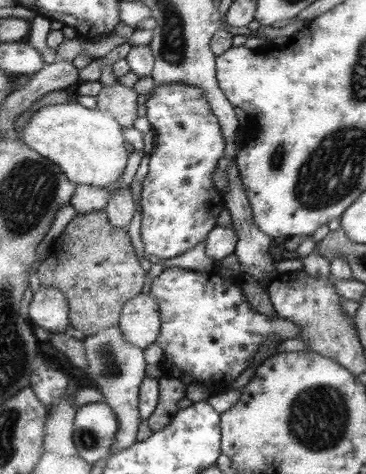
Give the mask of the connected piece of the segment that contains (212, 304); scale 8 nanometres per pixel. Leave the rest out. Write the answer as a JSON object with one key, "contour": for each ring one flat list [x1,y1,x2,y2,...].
{"contour":[[165,267,161,274,159,274,159,276,153,280,150,292,155,297,155,300,160,304,160,317,161,321,163,322,163,327,161,328,160,335,157,336,156,343,163,350,164,359,160,366,164,371,164,376,175,378,175,380,181,380,186,387,191,384,197,384,201,382,201,384,203,384,203,386,209,390,211,397,215,395,221,395,230,391,233,382,237,380,247,366,251,365,251,363,249,363,251,356,253,356,253,354,255,354,259,348,263,348,263,346,265,346,265,342,269,342,269,340,277,340,277,338,281,338,282,341,299,338,299,335,301,335,301,326,299,326,299,324,293,324,293,322,285,320,279,316,265,317,257,313,257,311,255,311,255,309,245,300,245,297,241,292,241,280,242,276,231,279,220,278,215,277,213,274,196,273,181,267]]}

